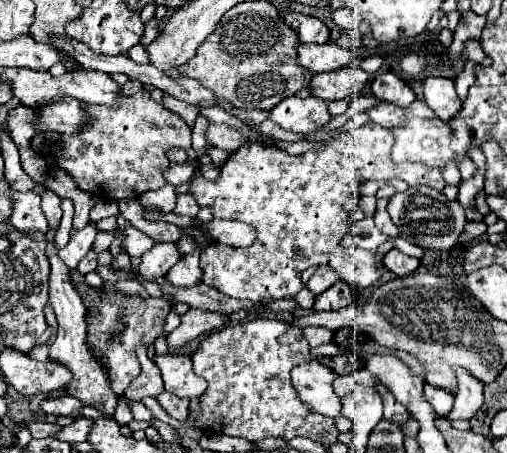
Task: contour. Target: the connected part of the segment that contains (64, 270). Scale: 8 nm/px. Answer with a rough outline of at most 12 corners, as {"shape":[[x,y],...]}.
{"shape":[[46,232],[50,304],[58,334],[50,358],[74,378],[70,396],[112,416],[118,396],[86,344],[88,308]]}

